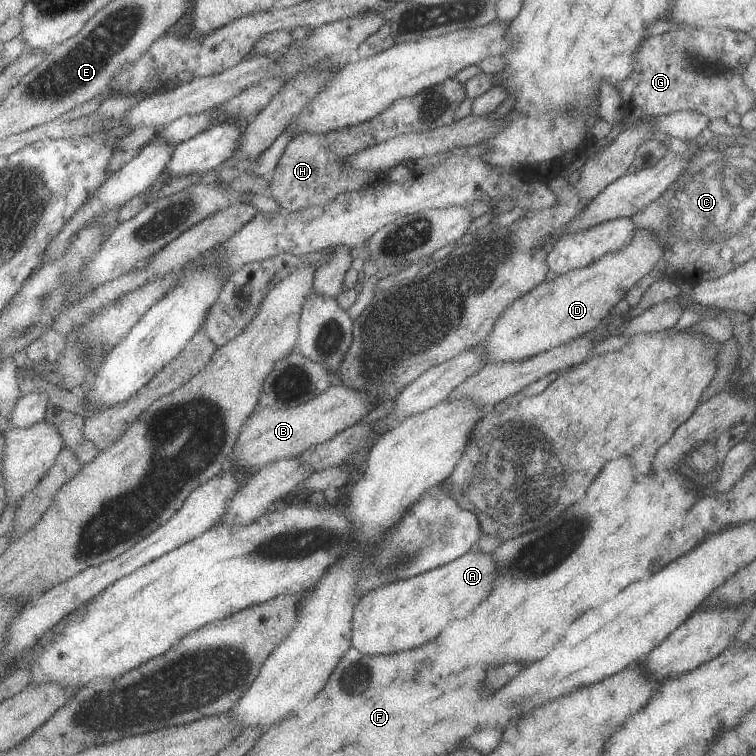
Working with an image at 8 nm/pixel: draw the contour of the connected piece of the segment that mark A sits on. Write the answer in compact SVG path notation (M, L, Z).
M471 550L461 558L409 578L367 592L358 602L354 614L352 644L363 654L395 654L419 648L435 640L449 622L469 616L493 590L497 560L493 553Z

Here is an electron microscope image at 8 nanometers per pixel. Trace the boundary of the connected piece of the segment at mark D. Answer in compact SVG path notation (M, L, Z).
M635 227L633 239L622 250L601 256L589 267L577 268L556 279L542 282L533 291L517 299L515 304L511 304L497 320L491 336L483 341L487 363L527 360L581 335L587 335L662 258L663 240L657 238L651 230Z

